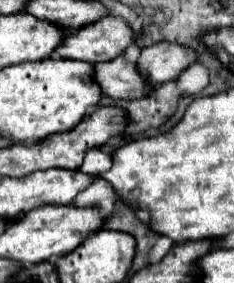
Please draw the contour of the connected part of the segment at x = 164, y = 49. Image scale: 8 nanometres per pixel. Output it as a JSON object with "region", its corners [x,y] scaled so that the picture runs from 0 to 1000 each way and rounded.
{"region":[[[684,141],[650,163],[607,170],[590,205],[590,240],[615,261],[615,276],[632,276],[632,290],[675,304],[718,283],[744,283],[838,212],[846,191],[821,170],[778,163],[761,148]]]}

